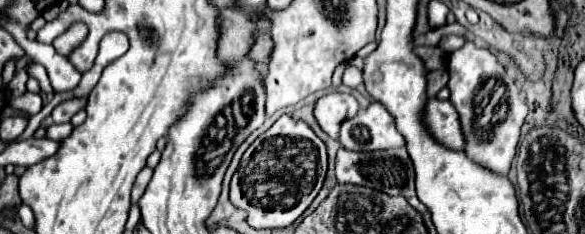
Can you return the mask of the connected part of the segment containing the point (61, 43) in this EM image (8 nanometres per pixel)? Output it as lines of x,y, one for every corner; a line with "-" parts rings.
74,25
74,27
70,27
64,35
56,37
56,39
52,41
52,47
54,47
60,55
68,55
68,53
86,37
86,33
88,33
86,25
82,25
82,29
80,29
78,25

